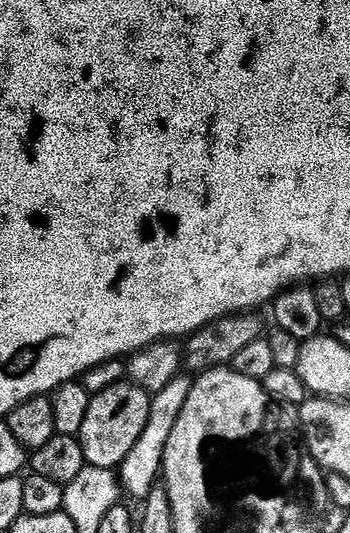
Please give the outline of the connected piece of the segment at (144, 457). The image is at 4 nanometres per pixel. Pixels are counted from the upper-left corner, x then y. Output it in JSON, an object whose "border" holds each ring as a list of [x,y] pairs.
{"border":[[[178,374],[165,389],[150,399],[147,426],[143,426],[143,434],[139,434],[139,442],[131,446],[131,454],[121,463],[119,469],[120,491],[137,502],[144,502],[151,490],[158,487],[165,466],[167,438],[171,438],[171,430],[175,430],[175,422],[179,422],[179,414],[183,414],[183,406],[187,402],[187,394],[193,388],[193,380],[188,375]]]}

